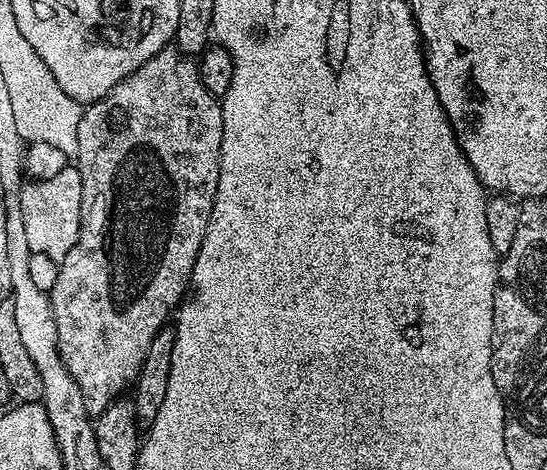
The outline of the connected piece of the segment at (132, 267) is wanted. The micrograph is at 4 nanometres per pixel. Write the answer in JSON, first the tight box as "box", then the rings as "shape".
{"box":[50,47,222,415],"shape":[[[169,47],[162,51],[158,51],[158,55],[154,55],[154,59],[146,59],[146,63],[142,63],[142,67],[138,67],[138,71],[126,75],[126,79],[122,79],[117,83],[117,85],[115,85],[105,97],[91,102],[91,104],[84,109],[82,119],[78,123],[78,151],[74,155],[75,164],[78,166],[80,174],[82,175],[82,215],[80,216],[80,230],[78,231],[78,239],[74,243],[74,247],[70,247],[68,254],[58,262],[60,267],[60,270],[58,271],[58,279],[54,282],[54,287],[52,288],[50,296],[52,299],[52,310],[54,311],[54,327],[58,327],[58,351],[62,355],[62,363],[66,363],[66,371],[70,371],[74,383],[78,383],[78,387],[82,391],[82,399],[84,400],[86,411],[89,415],[97,415],[102,411],[106,411],[106,407],[110,402],[115,401],[116,398],[121,395],[127,394],[129,390],[133,388],[138,371],[146,359],[146,351],[150,351],[150,343],[154,343],[154,335],[158,335],[158,331],[169,324],[170,314],[177,308],[177,306],[179,306],[180,302],[184,300],[187,294],[188,281],[192,278],[196,256],[200,253],[202,239],[206,235],[208,217],[212,214],[212,201],[216,197],[218,175],[220,174],[221,147],[222,111],[220,110],[220,101],[214,95],[210,95],[210,91],[206,91],[206,87],[202,87],[199,64],[197,64],[191,56],[181,53],[180,50],[175,47]]]}

